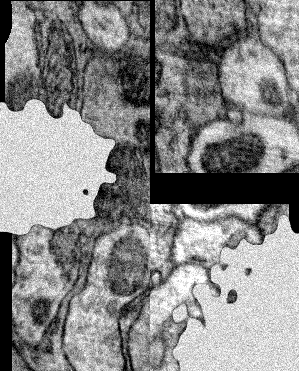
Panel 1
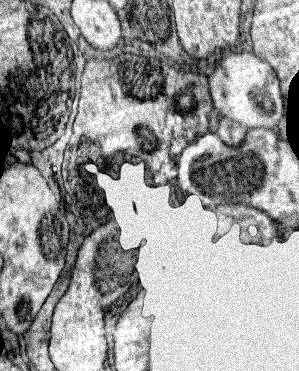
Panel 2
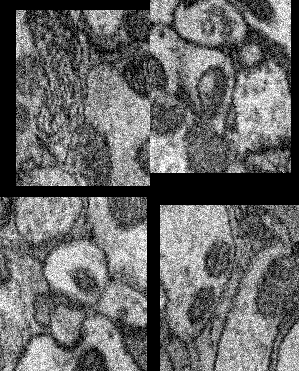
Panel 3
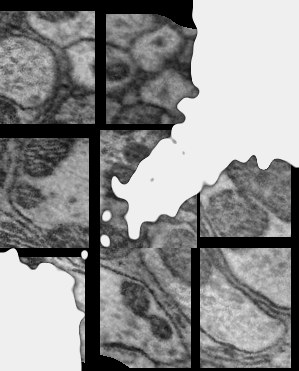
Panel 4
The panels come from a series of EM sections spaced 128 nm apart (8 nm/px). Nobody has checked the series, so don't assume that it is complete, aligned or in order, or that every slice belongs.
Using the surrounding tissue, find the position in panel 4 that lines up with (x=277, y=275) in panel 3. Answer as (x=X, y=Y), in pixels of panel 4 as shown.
(x=176, y=248)

